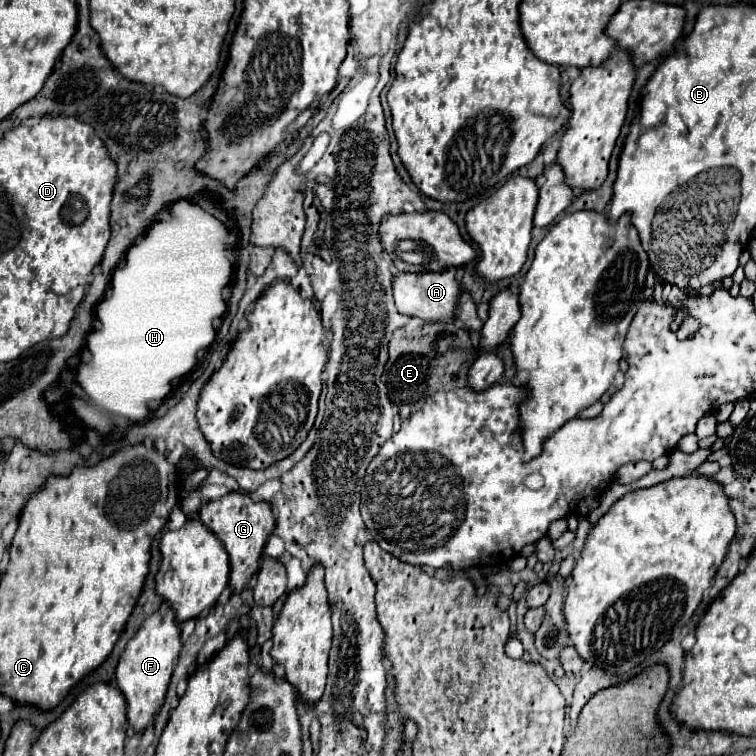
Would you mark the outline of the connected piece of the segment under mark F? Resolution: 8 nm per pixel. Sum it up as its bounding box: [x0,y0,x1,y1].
[115,606,183,732]

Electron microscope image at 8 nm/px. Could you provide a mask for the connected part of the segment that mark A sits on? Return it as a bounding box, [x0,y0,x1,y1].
[393,268,461,322]

